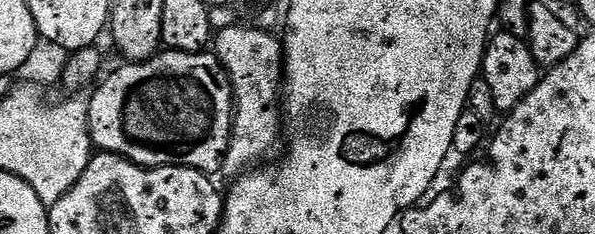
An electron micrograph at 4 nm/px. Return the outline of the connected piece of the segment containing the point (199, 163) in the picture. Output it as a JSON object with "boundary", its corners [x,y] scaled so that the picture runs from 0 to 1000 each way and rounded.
{"boundary":[[[267,218],[261,244],[237,269],[205,269],[200,295],[160,389],[158,415],[150,419],[151,440],[151,594],[173,654],[193,654],[215,675],[222,697],[247,714],[269,705],[308,705],[318,722],[334,722],[348,748],[371,744],[380,701],[380,650],[387,624],[387,564],[393,538],[393,393],[387,368],[383,321],[368,269],[358,222],[296,226],[291,218]]]}

